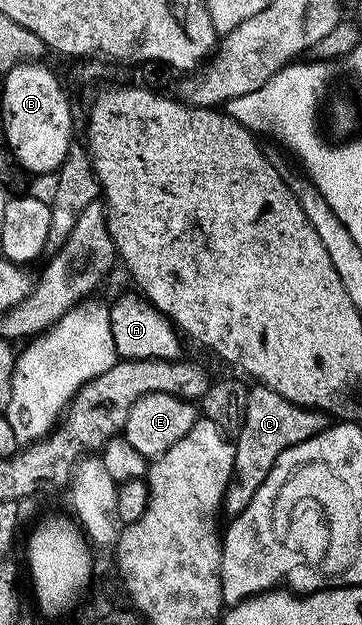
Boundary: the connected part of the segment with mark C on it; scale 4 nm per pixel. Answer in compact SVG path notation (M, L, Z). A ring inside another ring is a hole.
M263 384L252 386L248 390L243 427L235 437L234 473L223 498L224 514L227 513L231 519L241 514L269 475L277 457L285 449L304 443L309 437L323 431L330 423L330 418L324 412L299 407Z

